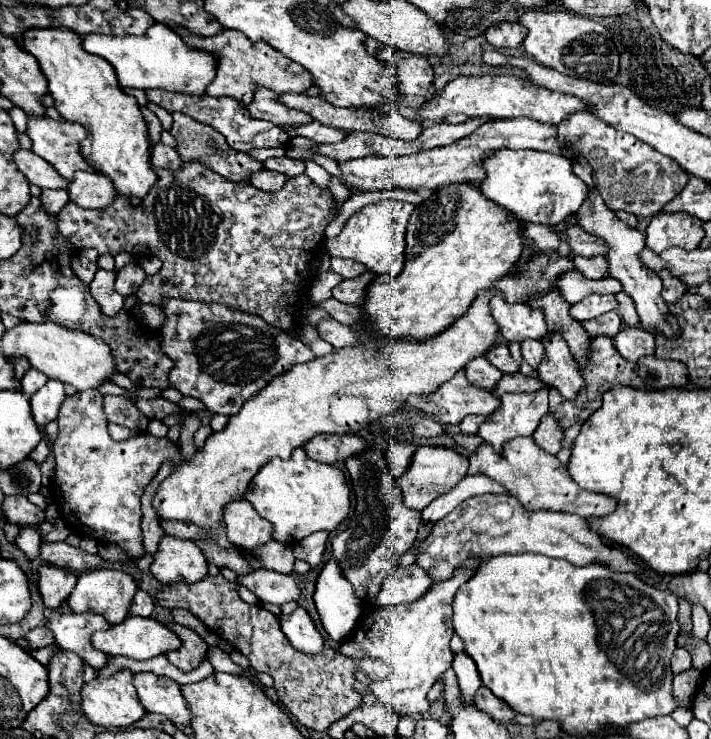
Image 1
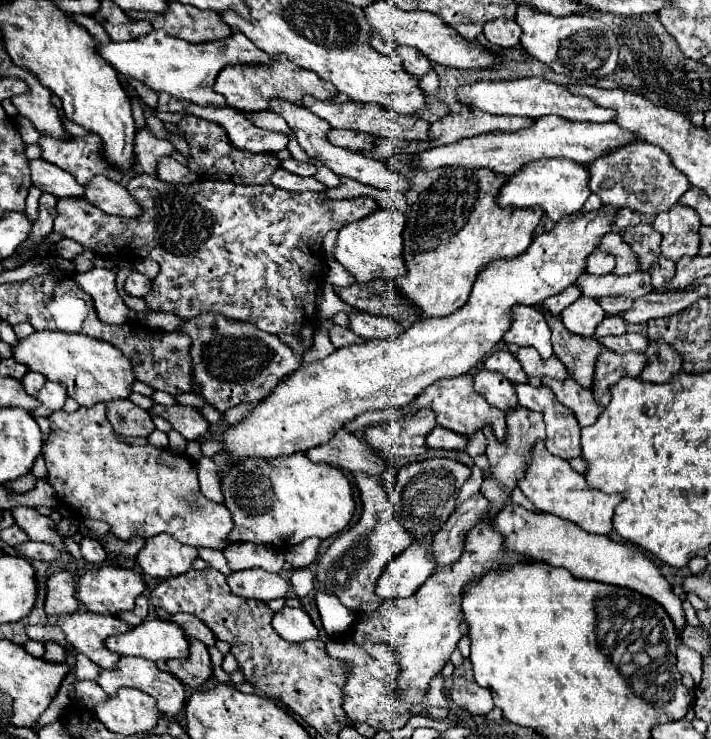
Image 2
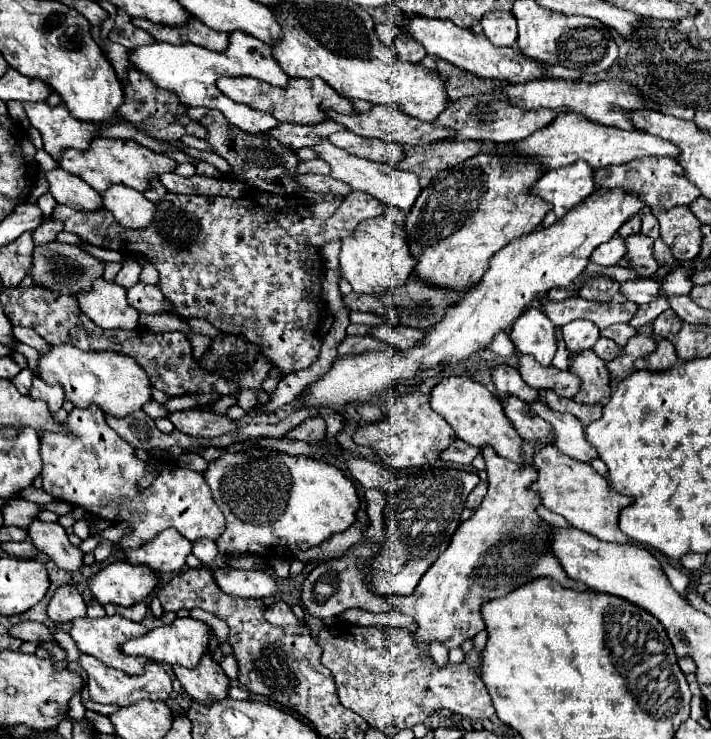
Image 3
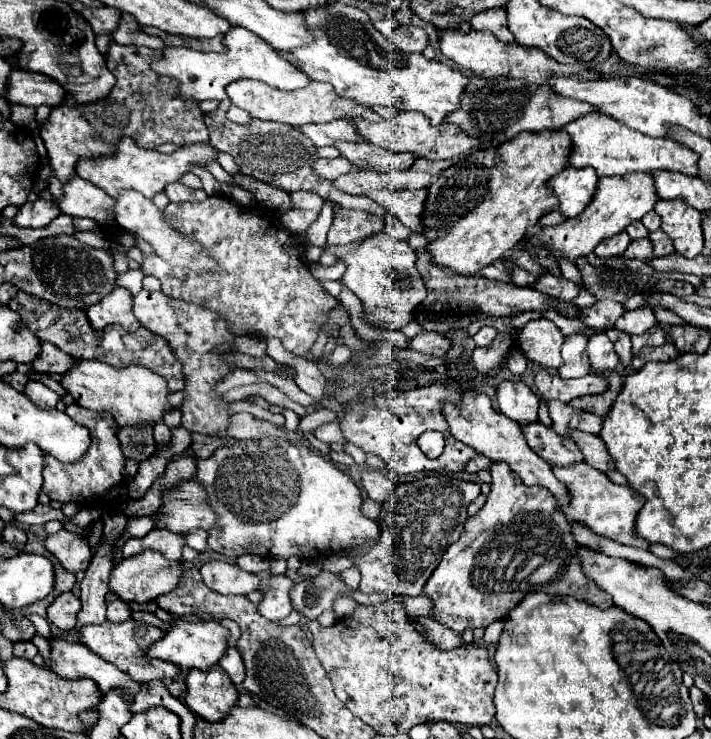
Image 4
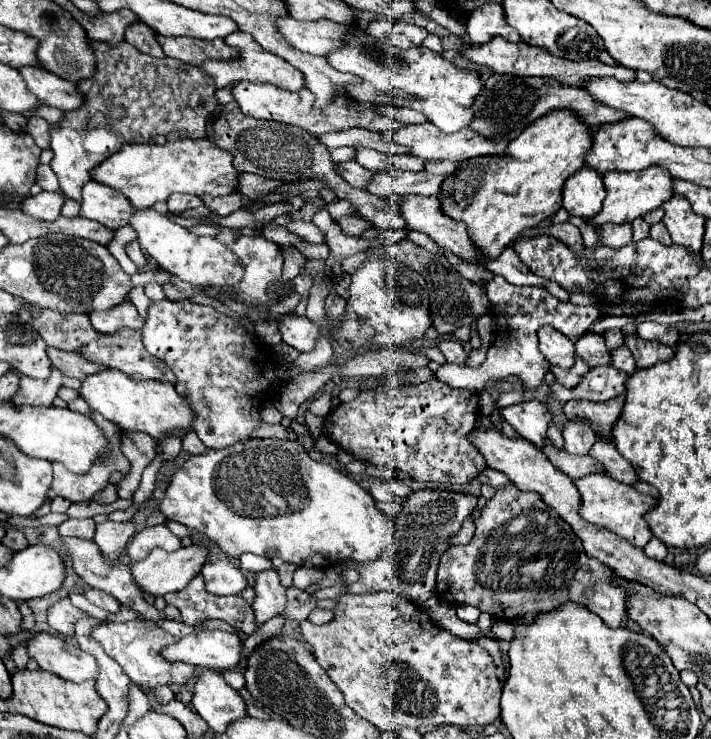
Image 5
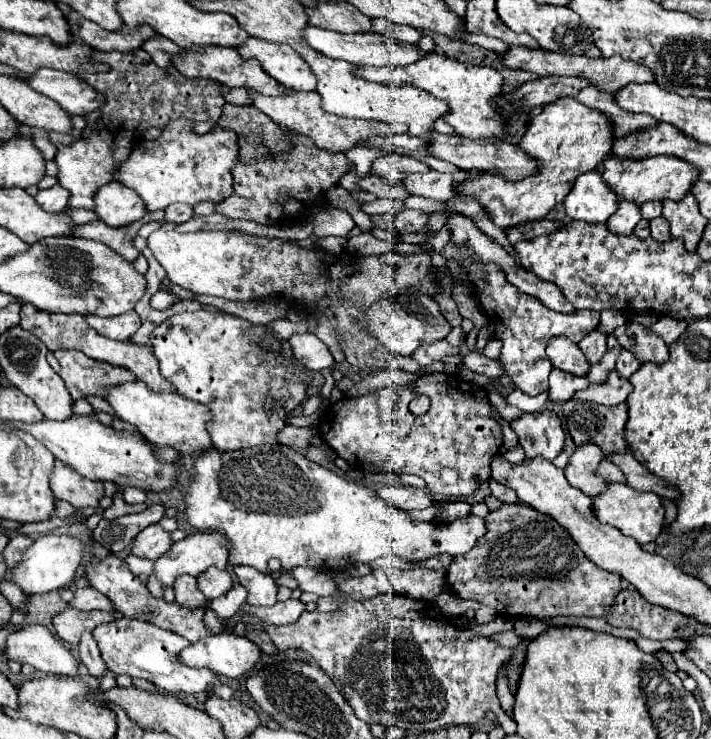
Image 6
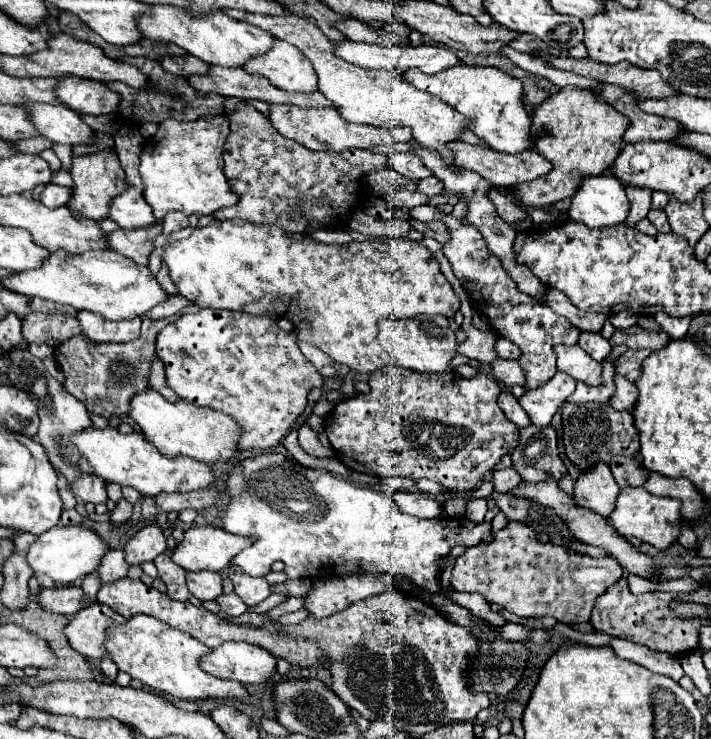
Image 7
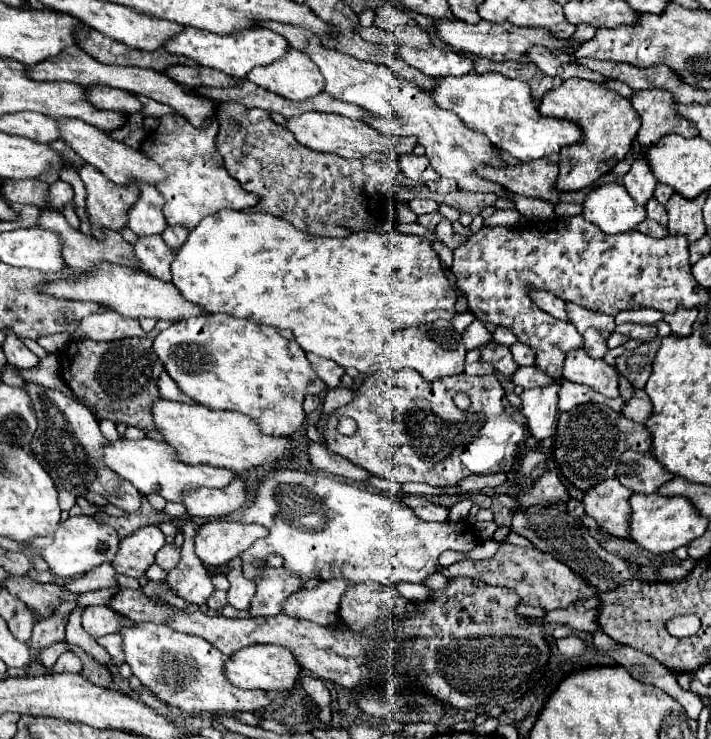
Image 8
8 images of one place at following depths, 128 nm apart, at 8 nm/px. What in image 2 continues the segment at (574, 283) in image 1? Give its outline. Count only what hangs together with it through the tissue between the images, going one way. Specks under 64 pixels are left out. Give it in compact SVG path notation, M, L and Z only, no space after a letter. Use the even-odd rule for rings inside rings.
M634 272L634 274L606 274L606 276L592 276L592 274L580 274L576 278L576 288L580 288L582 296L588 298L604 298L604 296L626 296L630 300L636 300L640 296L646 296L652 292L650 274Z

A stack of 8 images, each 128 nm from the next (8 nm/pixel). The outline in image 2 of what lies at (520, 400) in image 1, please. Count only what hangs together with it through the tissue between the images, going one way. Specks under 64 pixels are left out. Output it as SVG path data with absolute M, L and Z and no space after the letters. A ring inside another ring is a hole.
M514 406L506 412L506 438L504 440L498 440L492 432L492 426L484 426L482 432L488 440L488 446L486 446L486 454L488 454L488 460L490 460L490 476L486 476L486 480L482 482L482 494L492 502L492 510L488 516L496 514L504 502L508 502L510 498L510 492L512 488L516 486L516 482L522 478L524 474L524 468L528 464L528 450L532 448L532 444L536 440L544 440L544 422L542 422L542 412L534 412L534 410L528 410L524 406Z

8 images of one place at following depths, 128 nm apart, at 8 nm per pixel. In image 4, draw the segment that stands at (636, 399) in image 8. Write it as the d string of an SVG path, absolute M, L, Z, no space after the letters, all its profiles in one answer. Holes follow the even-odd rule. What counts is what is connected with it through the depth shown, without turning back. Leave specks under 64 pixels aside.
M544 368L534 376L534 386L538 388L540 396L546 400L560 400L560 402L570 402L576 396L586 396L586 394L600 394L606 388L606 382L594 374L582 376L582 378L572 378L564 380L560 376L548 374Z

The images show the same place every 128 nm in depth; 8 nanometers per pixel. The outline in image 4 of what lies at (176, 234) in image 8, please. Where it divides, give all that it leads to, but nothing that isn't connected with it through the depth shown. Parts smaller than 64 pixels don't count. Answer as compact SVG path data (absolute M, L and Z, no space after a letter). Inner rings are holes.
M170 182L166 188L164 188L166 196L170 198L170 202L186 202L186 200L204 200L208 194L204 190L194 190L194 188L188 188L184 186L182 182Z

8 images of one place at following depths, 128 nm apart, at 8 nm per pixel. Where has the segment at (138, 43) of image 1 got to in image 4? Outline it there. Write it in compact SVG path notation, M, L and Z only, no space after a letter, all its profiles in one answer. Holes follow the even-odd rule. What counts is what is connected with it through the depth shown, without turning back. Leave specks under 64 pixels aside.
M231 27L224 36L226 52L214 54L214 52L198 52L186 46L180 48L170 48L166 46L162 50L162 58L152 60L152 70L160 72L160 76L170 76L178 82L180 96L182 100L192 100L192 102L202 102L202 100L218 100L222 102L226 98L224 88L240 78L252 78L266 82L272 88L280 90L296 90L308 84L310 80L296 70L290 62L286 62L280 52L276 52L266 40L260 40L260 36L252 34L250 30L242 27ZM230 106L228 110L228 120L236 122L236 124L250 124L252 122L252 116L248 116L248 112L236 108L236 106Z

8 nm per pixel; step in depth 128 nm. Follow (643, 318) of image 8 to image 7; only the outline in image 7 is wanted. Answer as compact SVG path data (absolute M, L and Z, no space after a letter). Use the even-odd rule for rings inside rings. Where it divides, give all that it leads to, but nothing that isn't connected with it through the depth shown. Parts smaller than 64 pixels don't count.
M624 310L611 317L611 323L616 329L626 329L638 323L638 315L630 310Z

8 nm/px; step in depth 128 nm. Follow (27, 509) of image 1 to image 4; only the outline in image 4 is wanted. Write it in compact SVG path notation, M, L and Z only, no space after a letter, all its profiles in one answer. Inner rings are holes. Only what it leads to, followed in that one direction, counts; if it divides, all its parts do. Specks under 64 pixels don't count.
M60 530L56 534L46 534L44 538L44 548L58 558L64 570L76 574L84 572L92 560L88 540L84 536L72 534L68 530Z

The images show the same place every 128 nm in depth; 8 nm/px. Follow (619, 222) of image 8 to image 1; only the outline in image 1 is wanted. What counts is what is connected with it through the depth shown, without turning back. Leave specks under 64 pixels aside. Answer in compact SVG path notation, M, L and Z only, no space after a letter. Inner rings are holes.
M496 150L482 160L486 178L478 190L494 204L510 210L518 220L556 226L574 214L588 194L588 186L572 172L572 158L540 150Z

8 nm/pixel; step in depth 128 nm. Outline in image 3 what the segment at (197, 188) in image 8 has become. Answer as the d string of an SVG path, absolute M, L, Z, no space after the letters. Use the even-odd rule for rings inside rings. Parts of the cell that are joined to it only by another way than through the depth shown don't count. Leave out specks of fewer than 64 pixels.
M96 138L90 142L88 150L74 150L74 148L66 148L60 154L58 166L68 170L70 174L76 174L78 178L82 178L88 186L92 186L96 192L104 192L104 188L108 188L110 184L124 184L128 188L140 190L144 192L148 188L150 178L160 176L168 170L176 168L176 162L152 152L146 146L140 146L134 140L114 140L114 138Z

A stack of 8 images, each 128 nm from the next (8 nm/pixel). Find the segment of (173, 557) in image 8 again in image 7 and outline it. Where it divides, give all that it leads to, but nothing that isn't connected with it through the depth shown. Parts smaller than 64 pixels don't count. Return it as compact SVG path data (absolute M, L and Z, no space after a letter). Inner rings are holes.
M164 552L162 556L158 556L156 560L154 560L154 564L156 564L156 568L158 568L158 576L160 576L160 580L166 584L166 588L168 588L168 596L170 598L174 598L174 600L180 600L180 602L186 602L188 598L190 598L190 592L188 592L188 588L186 588L186 574L184 574L184 570L180 568L180 566L176 566L176 564L172 564L170 562L170 554L172 552Z

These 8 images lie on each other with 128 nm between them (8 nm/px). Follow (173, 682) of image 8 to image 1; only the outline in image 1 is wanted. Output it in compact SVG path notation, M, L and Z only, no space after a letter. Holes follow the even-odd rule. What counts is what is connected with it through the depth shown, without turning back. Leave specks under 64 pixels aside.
M52 612L48 620L48 630L54 634L54 640L60 650L78 654L94 670L102 670L108 664L108 656L96 650L90 642L90 636L98 630L110 628L110 624L100 614L74 614L74 612Z

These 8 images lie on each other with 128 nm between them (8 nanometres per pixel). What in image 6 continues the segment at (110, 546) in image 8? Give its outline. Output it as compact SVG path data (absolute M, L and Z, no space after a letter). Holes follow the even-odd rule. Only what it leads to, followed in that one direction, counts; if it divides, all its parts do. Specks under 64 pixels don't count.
M46 534L40 536L22 556L22 560L10 570L8 580L16 586L22 588L26 594L46 594L52 590L58 590L74 580L76 568L82 562L82 544L72 538L72 536L56 536L56 534Z

